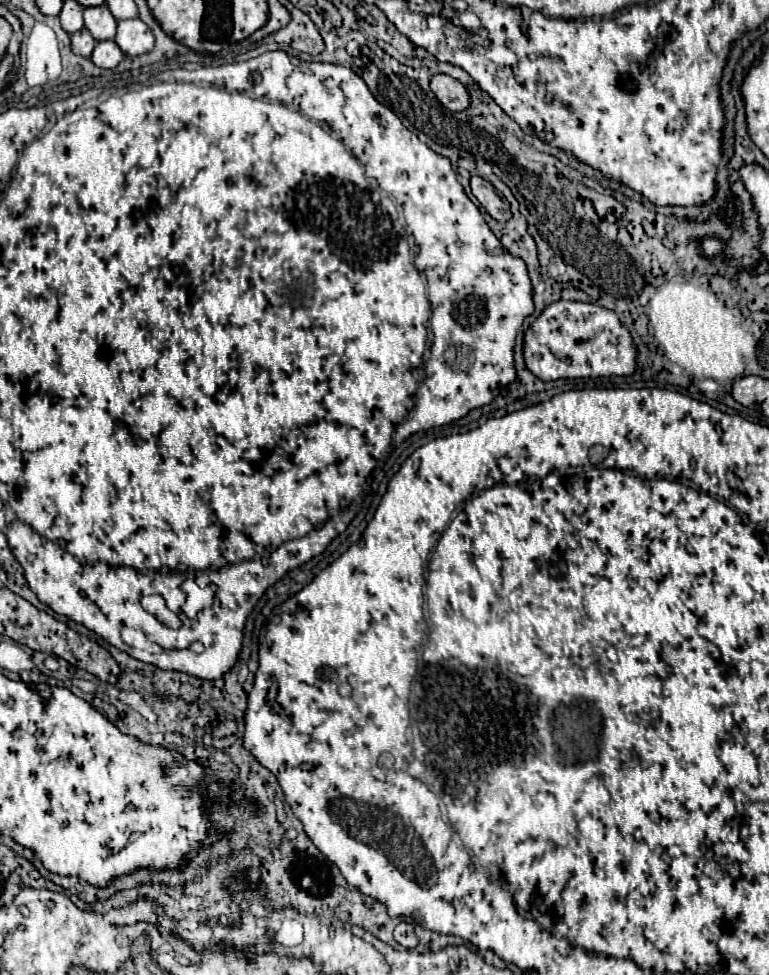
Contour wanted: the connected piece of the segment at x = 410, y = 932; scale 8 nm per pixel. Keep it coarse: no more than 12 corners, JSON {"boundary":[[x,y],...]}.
{"boundary":[[408,922],[396,926],[394,938],[404,948],[414,948],[418,936]]}

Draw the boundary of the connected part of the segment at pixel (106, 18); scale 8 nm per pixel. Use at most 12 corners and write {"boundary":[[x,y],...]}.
{"boundary":[[104,4],[84,8],[84,26],[96,42],[116,36],[116,20]]}

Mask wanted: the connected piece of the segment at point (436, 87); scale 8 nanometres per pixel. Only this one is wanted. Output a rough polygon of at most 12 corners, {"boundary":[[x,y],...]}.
{"boundary":[[448,74],[432,76],[430,90],[450,112],[470,104],[468,90]]}

